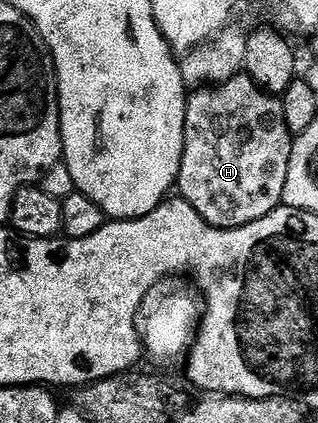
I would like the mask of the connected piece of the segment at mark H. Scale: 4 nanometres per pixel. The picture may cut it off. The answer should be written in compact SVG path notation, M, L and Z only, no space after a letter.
M241 73L225 83L193 90L187 101L188 107L184 111L184 152L178 180L179 198L185 199L211 227L218 229L250 225L250 221L258 221L275 207L281 206L294 136L284 120L280 99L266 94L249 75Z

